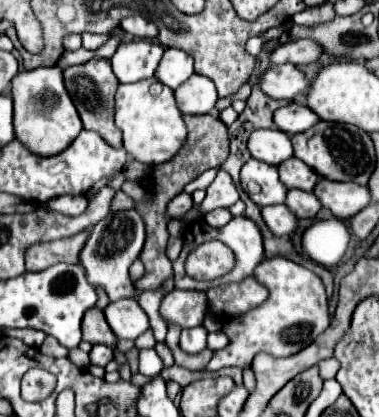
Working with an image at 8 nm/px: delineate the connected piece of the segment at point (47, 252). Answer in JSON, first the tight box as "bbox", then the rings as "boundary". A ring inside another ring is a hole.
{"bbox":[25,230,89,272],"boundary":[[[83,230],[81,234],[53,240],[53,242],[41,242],[37,246],[31,246],[27,250],[25,258],[25,268],[29,272],[45,270],[57,262],[69,262],[69,264],[79,264],[79,254],[89,238],[89,230]]]}

